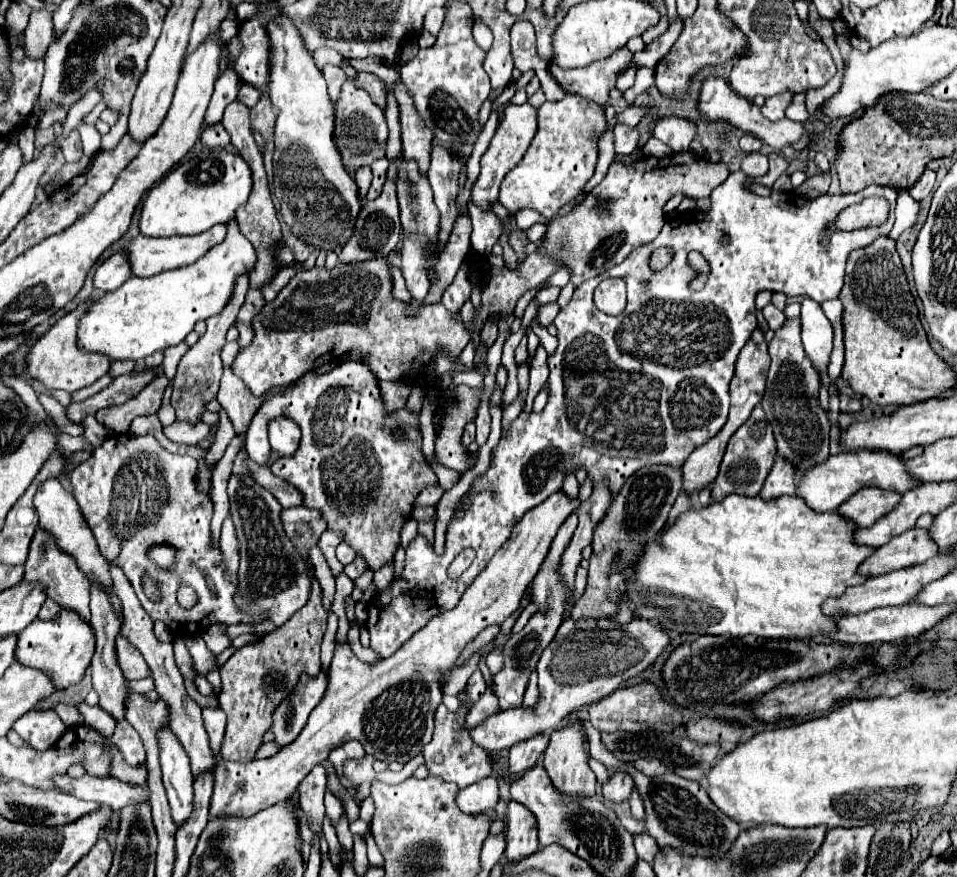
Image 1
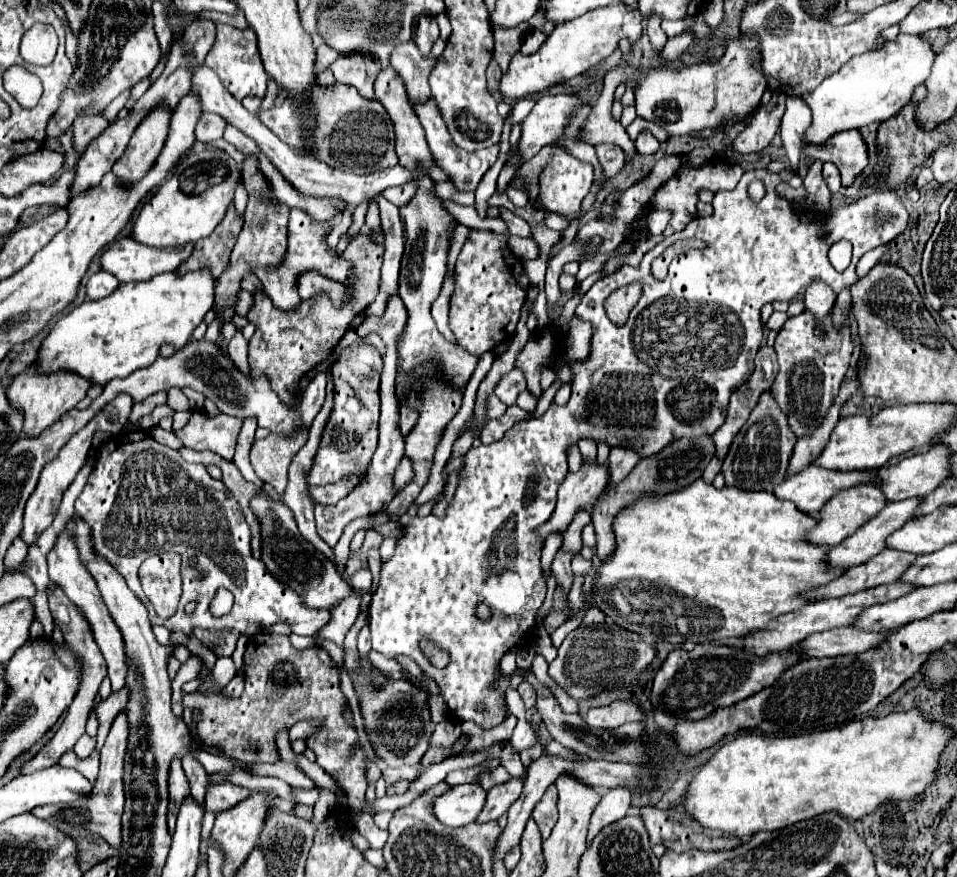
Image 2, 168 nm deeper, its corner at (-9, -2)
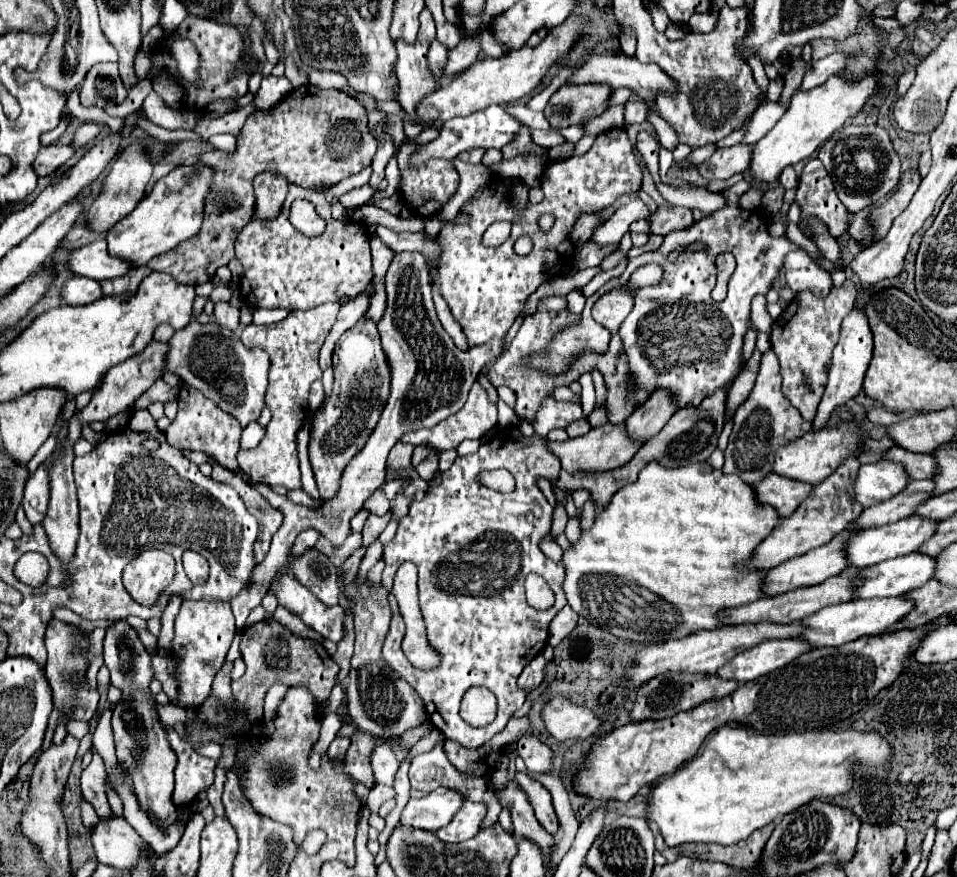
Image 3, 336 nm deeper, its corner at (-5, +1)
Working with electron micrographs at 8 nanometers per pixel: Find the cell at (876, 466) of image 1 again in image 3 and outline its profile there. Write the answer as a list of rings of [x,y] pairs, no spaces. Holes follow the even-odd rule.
[[[767,475],[763,481],[753,485],[757,499],[779,511],[781,517],[793,515],[793,511],[809,497],[813,491],[811,483],[797,483],[797,479],[785,479],[781,475]]]

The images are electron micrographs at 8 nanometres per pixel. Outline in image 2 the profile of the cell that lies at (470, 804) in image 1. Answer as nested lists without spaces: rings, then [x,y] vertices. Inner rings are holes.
[[[459,784],[451,786],[445,794],[433,800],[435,818],[449,826],[459,828],[475,822],[481,806],[485,804],[485,790],[479,784]]]

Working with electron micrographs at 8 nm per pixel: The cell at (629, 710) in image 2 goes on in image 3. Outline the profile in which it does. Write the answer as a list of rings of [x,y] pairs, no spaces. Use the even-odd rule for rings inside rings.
[[[565,697],[551,699],[541,711],[541,715],[547,725],[547,731],[557,741],[565,741],[571,737],[577,739],[591,737],[603,725],[603,717],[597,711],[585,705],[575,705]]]

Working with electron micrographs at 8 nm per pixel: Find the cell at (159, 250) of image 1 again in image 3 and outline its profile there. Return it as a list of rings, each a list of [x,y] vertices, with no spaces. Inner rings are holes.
[[[105,239],[79,247],[69,257],[69,269],[77,275],[91,277],[91,279],[113,279],[117,275],[127,275],[133,267],[121,263],[121,259],[113,259],[107,251]]]

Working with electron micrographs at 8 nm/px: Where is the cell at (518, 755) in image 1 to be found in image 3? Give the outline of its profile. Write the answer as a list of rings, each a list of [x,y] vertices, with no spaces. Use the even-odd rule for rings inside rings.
[[[465,801],[465,805],[453,817],[453,821],[447,827],[441,827],[437,831],[437,837],[445,843],[461,843],[461,841],[473,837],[481,829],[481,823],[483,823],[485,815],[487,815],[487,805],[485,803]]]

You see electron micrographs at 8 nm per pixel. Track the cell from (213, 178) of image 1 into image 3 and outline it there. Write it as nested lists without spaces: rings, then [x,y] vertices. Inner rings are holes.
[[[183,163],[177,165],[171,173],[161,177],[153,191],[139,201],[139,205],[119,223],[109,229],[107,243],[109,253],[125,259],[133,265],[147,265],[151,257],[157,257],[165,251],[171,251],[179,243],[191,239],[201,229],[205,195],[209,195],[209,187],[213,185],[213,169],[205,167],[205,163]]]

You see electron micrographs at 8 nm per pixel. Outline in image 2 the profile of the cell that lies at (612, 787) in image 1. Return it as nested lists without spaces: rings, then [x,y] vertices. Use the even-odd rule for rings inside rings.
[[[627,788],[607,790],[591,816],[591,824],[587,832],[587,846],[591,846],[593,838],[599,834],[601,828],[621,820],[627,814],[629,806],[631,806],[631,792]]]

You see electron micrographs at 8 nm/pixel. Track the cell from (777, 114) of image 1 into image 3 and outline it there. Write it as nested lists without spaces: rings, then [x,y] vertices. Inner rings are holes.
[[[745,143],[717,149],[707,161],[699,165],[699,171],[707,181],[729,179],[735,173],[745,173],[749,169],[751,151],[753,151],[753,145],[745,145]]]

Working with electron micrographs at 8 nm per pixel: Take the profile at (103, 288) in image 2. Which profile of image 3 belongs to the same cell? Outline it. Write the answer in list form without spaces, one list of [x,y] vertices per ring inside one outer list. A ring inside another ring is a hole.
[[[73,277],[63,285],[63,299],[67,305],[85,305],[101,299],[101,285],[95,279]]]

